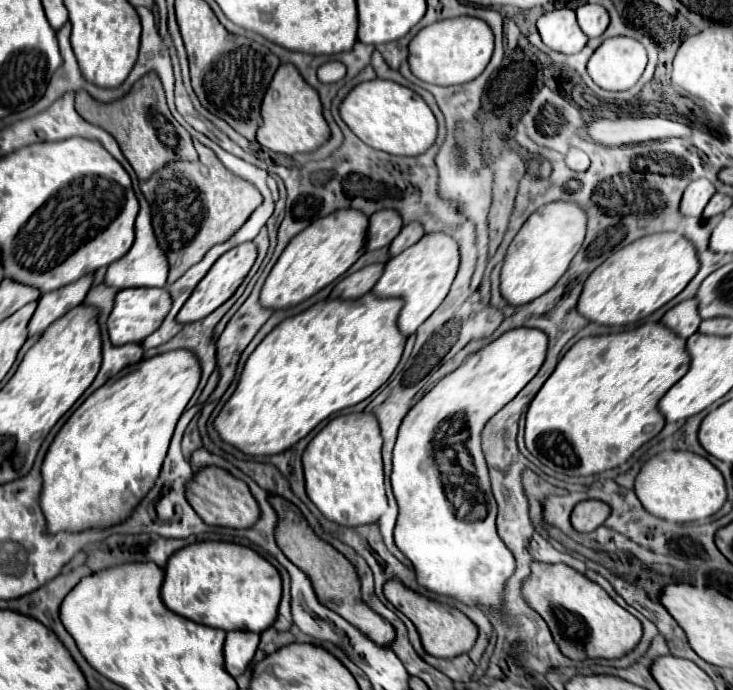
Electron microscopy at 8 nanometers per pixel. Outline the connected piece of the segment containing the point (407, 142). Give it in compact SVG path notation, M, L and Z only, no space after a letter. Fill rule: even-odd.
M384 79L364 81L356 85L342 101L340 117L350 127L350 131L356 133L366 145L390 155L422 155L426 149L432 147L438 131L434 113L418 93Z

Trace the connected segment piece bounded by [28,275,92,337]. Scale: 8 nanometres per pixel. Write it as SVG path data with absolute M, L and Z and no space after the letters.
M86 275L82 277L80 281L76 283L70 283L62 289L56 289L52 293L46 293L38 299L38 307L30 319L30 325L28 325L28 335L42 335L56 319L60 319L62 315L66 315L70 309L78 307L88 289L92 285L92 275Z

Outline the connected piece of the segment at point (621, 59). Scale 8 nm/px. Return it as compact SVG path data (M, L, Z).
M632 37L606 39L590 57L588 73L606 91L630 89L646 69L646 49Z

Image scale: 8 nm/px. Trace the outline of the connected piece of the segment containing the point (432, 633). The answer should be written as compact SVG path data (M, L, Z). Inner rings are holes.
M392 579L384 585L384 595L398 611L402 611L414 623L414 627L420 635L420 641L430 655L434 655L434 657L458 657L458 653L468 653L472 649L472 645L476 643L478 631L476 631L474 623L466 615L462 615L460 611L450 609L446 605L440 605L436 601L430 601L430 599L402 587L402 583L396 579Z

